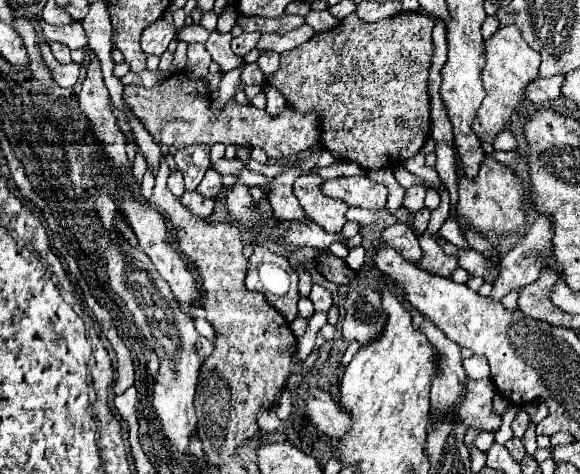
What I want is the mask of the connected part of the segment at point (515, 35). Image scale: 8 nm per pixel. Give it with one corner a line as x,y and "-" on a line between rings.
515,26
499,28
489,40
485,40
485,66
481,70
485,98
471,124
479,140
493,142
495,134
507,126
513,108
523,100
525,86
539,76
537,70
539,70
539,54
535,54
535,50
531,50
527,42
523,42

